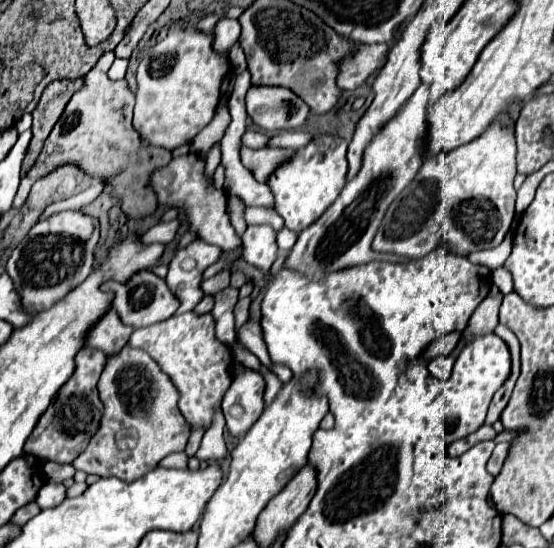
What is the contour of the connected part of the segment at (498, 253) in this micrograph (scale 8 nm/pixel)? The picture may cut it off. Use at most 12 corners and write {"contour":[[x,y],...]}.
{"contour":[[513,232],[494,249],[470,253],[468,259],[488,269],[504,265],[513,247]]}

